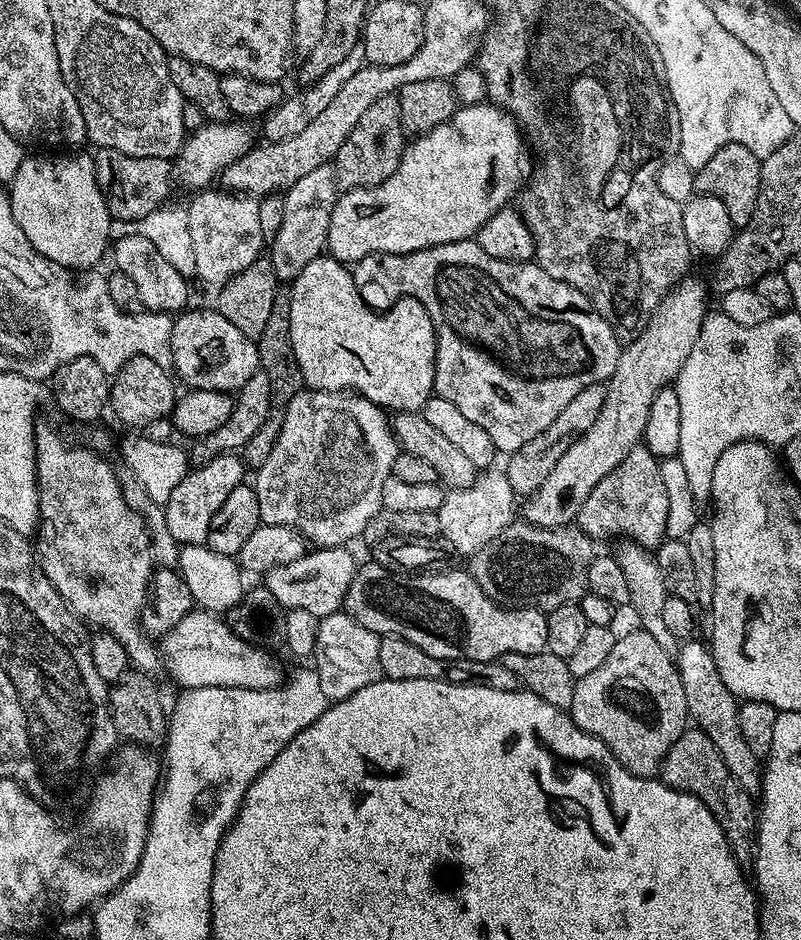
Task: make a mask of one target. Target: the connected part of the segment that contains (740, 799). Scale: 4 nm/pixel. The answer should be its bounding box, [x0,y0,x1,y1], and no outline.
[658,727,758,858]

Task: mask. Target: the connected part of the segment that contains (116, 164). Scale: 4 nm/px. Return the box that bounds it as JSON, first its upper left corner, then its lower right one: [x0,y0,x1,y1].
[95,149,174,222]

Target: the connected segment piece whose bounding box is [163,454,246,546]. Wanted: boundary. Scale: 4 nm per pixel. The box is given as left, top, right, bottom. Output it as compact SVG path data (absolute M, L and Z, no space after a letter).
M236 454L214 456L188 471L178 486L174 487L168 502L163 505L166 526L177 544L183 546L207 541L210 522L214 522L214 514L218 514L218 506L226 502L226 497L230 495L230 490L234 490L234 486L245 483L244 472L246 473L246 465Z

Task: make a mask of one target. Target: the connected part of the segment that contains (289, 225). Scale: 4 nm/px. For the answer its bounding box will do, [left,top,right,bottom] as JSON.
[270,164,337,282]

